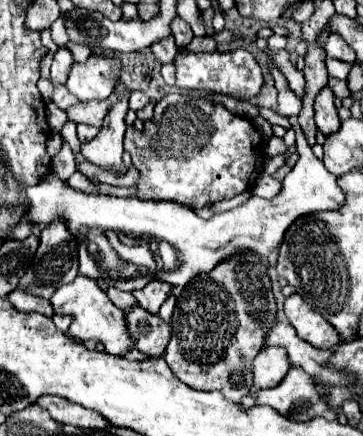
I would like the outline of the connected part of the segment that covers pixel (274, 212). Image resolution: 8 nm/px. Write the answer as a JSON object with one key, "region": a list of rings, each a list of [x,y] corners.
{"region":[[[290,117],[289,121],[296,133],[300,159],[284,177],[280,193],[272,199],[250,197],[236,209],[216,213],[210,219],[202,219],[190,207],[172,201],[140,201],[134,197],[110,197],[76,191],[54,171],[50,171],[38,185],[20,185],[20,197],[28,201],[24,221],[40,229],[52,225],[54,221],[62,221],[72,235],[86,235],[88,229],[104,229],[168,241],[176,247],[182,259],[182,267],[178,267],[176,271],[160,273],[160,281],[166,281],[172,287],[186,287],[192,279],[196,279],[196,275],[212,271],[216,263],[222,263],[224,259],[228,259],[228,255],[236,255],[240,251],[250,251],[258,255],[262,263],[268,263],[270,253],[282,243],[286,229],[298,217],[316,211],[336,211],[344,205],[346,199],[346,191],[342,191],[342,187],[338,185],[338,177],[332,175],[312,153],[312,147],[304,139],[298,117]]]}

